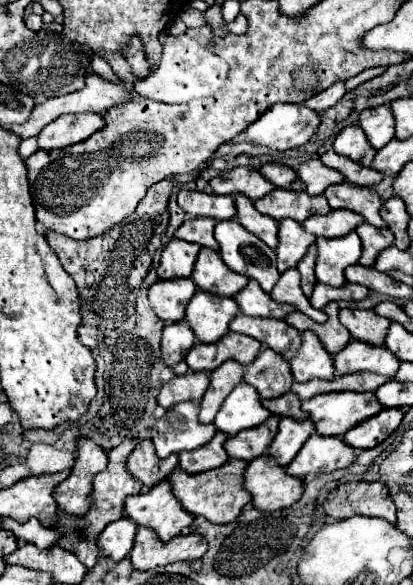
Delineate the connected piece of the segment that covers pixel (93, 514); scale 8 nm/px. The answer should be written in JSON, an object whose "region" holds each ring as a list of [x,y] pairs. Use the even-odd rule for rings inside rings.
{"region":[[[126,439],[122,445],[114,447],[108,455],[110,463],[104,471],[100,471],[98,475],[94,475],[94,481],[92,481],[92,505],[90,509],[86,511],[86,515],[82,517],[74,517],[74,515],[68,515],[66,511],[58,511],[58,519],[56,519],[56,525],[54,529],[58,529],[60,537],[56,539],[56,543],[60,547],[64,547],[66,551],[72,551],[74,555],[78,555],[78,559],[88,567],[92,569],[96,565],[96,559],[98,559],[98,547],[96,547],[96,539],[98,535],[104,531],[104,527],[112,521],[118,521],[122,519],[122,507],[124,507],[124,499],[128,495],[138,495],[142,485],[132,477],[128,475],[128,471],[124,469],[124,463],[126,463],[126,457],[130,455],[130,451],[138,445],[136,439]]]}

